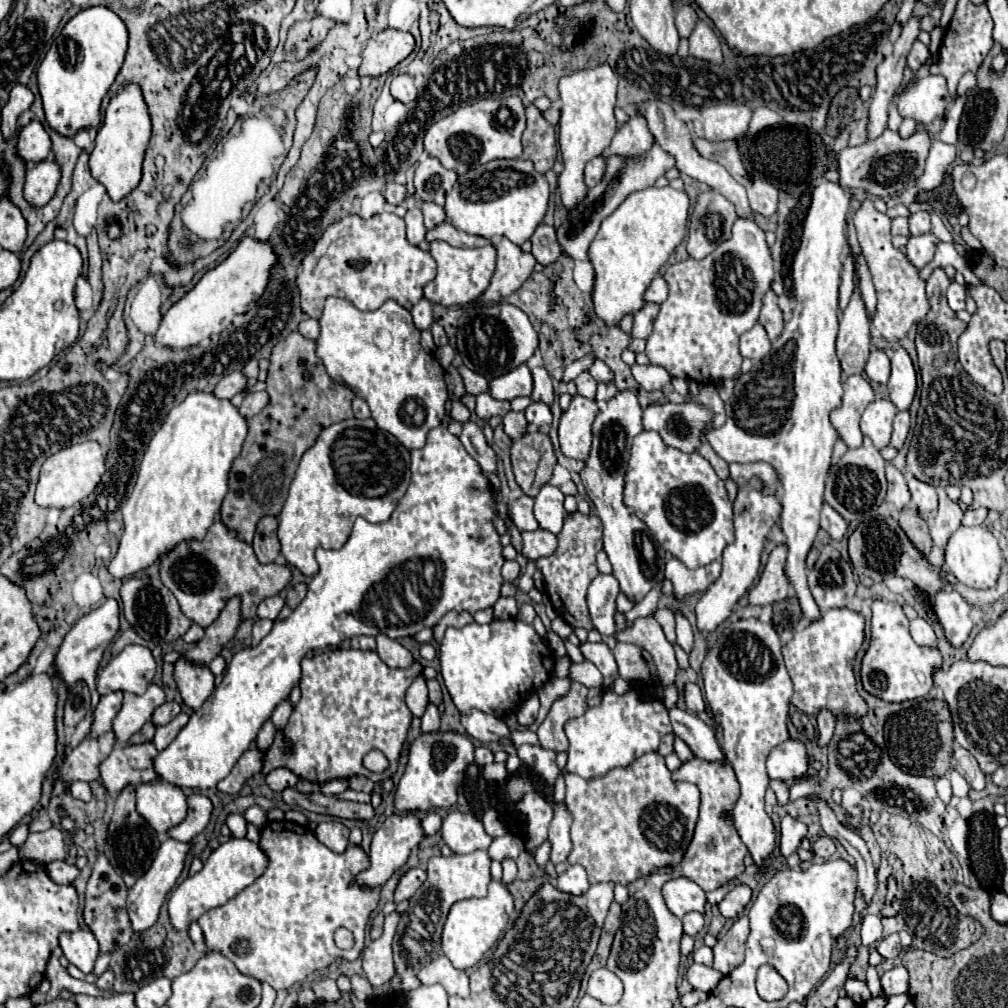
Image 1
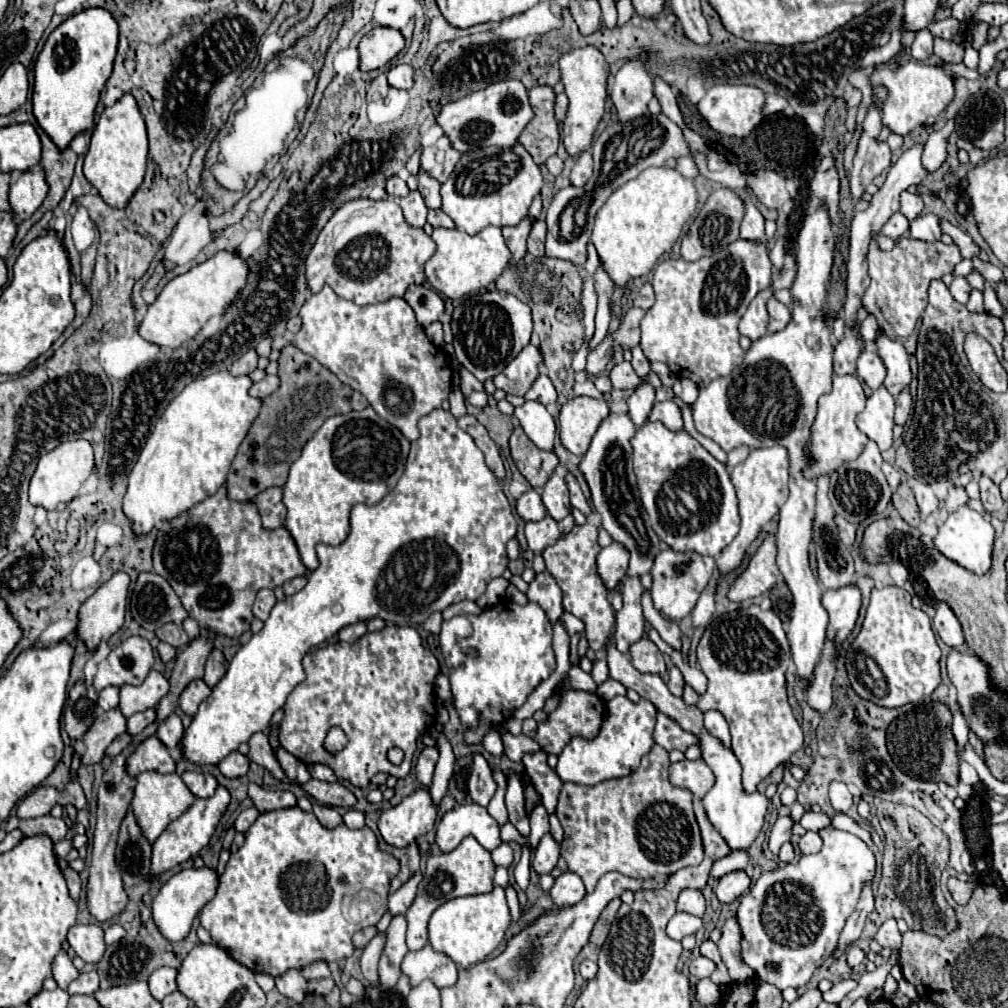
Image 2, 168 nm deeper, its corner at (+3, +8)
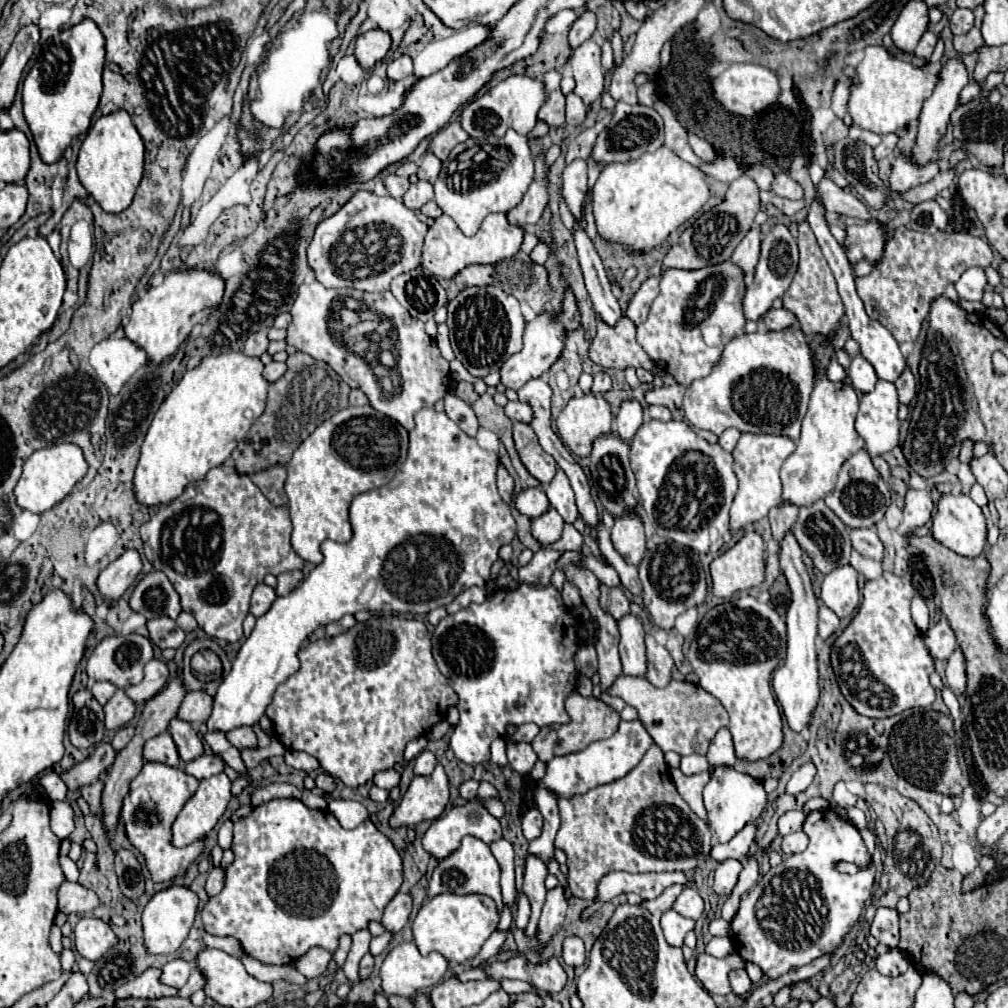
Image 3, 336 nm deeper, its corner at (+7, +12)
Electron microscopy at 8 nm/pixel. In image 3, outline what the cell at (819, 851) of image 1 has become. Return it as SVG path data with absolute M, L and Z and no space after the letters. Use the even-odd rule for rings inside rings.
M799 830L799 832L793 832L789 836L783 836L781 848L785 854L797 854L797 852L803 852L807 848L807 844L809 844L807 834L803 830Z

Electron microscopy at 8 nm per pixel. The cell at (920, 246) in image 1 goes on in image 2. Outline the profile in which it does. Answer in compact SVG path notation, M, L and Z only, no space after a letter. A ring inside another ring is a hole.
M921 214L911 222L909 228L911 238L917 240L925 240L925 242L933 242L941 238L941 218L937 214Z

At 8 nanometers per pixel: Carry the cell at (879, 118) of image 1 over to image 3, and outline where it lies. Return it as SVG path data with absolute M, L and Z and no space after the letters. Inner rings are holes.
M899 226L889 238L883 258L873 264L869 276L857 278L857 292L867 314L881 322L897 342L915 342L921 322L927 318L931 302L943 294L947 282L955 282L971 266L989 266L993 260L991 246L967 232L921 234Z

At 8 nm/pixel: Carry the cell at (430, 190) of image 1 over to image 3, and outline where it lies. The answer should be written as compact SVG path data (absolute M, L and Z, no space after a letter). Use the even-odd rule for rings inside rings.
M455 120L455 122L447 124L445 128L441 128L441 130L433 136L433 140L431 140L431 144L429 144L429 150L431 150L441 162L445 162L447 156L449 156L449 152L451 152L457 144L461 144L461 142L465 142L465 140L469 140L469 136L463 132L461 124Z

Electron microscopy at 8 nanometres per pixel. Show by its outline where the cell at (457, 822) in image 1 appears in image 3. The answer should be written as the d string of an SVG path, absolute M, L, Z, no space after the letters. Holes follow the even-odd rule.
M471 800L471 802L465 802L461 806L453 806L451 810L447 810L445 814L441 814L437 820L433 820L433 824L429 826L429 830L425 832L423 836L423 848L435 856L435 858L445 858L449 856L449 852L457 850L459 844L461 844L461 838L463 836L475 836L479 840L483 840L485 844L491 844L495 840L499 840L503 834L501 834L501 824L497 818L493 818L487 808L479 802L479 800Z

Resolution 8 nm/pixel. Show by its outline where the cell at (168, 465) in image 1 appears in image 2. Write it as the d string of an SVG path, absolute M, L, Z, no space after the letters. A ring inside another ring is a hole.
M213 372L205 378L193 380L163 412L157 420L155 430L145 442L145 448L139 454L137 464L129 474L129 488L123 498L123 510L127 518L133 520L133 530L137 534L147 534L157 522L171 520L197 502L215 494L221 484L225 484L229 466L237 454L239 444L243 442L247 430L251 428L257 412L261 408L261 400L249 396L249 388L253 386L249 376L233 376L225 372Z

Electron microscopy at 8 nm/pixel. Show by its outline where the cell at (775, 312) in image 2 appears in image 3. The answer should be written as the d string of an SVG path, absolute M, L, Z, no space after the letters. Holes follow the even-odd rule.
M771 308L765 316L763 316L763 324L769 330L783 330L789 328L793 324L797 324L797 318L793 316L793 312L785 310L785 308Z

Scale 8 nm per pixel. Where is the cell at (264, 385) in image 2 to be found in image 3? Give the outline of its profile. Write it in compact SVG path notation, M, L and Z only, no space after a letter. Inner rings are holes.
M271 362L269 366L263 368L263 378L267 382L275 382L275 380L279 380L285 374L285 370L287 370L285 362Z

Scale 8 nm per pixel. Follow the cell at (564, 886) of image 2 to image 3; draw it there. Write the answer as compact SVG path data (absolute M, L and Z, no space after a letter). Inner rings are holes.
M559 884L551 890L547 890L547 900L543 906L543 914L539 918L539 938L541 942L551 940L551 936L561 928L565 914L567 914L567 896L565 896L565 888Z

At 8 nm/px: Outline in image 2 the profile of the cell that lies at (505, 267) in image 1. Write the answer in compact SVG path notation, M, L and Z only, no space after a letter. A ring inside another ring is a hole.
M525 216L525 220L521 220L521 224L517 226L505 226L503 228L503 238L513 254L511 262L517 262L525 256L527 248L525 248L525 242L527 242L527 236L531 232L531 226L533 226L533 218L531 216Z

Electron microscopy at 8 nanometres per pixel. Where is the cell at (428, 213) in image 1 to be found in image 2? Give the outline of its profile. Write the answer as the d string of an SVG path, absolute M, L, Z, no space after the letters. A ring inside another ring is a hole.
M419 172L419 192L429 208L441 208L439 186L441 184L433 176L429 176L429 172Z

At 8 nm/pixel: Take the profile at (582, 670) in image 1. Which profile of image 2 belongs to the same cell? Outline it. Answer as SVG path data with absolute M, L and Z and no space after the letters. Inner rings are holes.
M599 654L599 660L593 664L593 672L591 672L593 680L597 684L603 684L607 678L609 678L609 668L607 668L607 660L603 654Z

